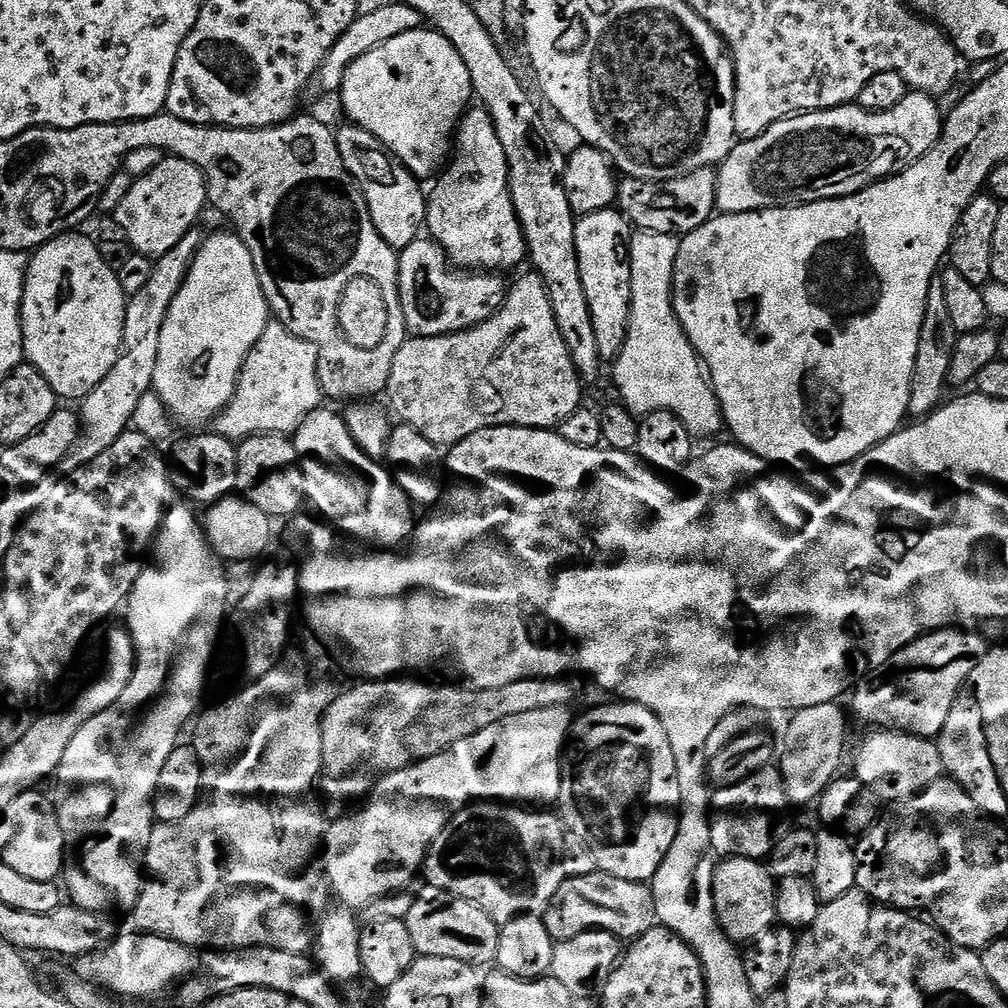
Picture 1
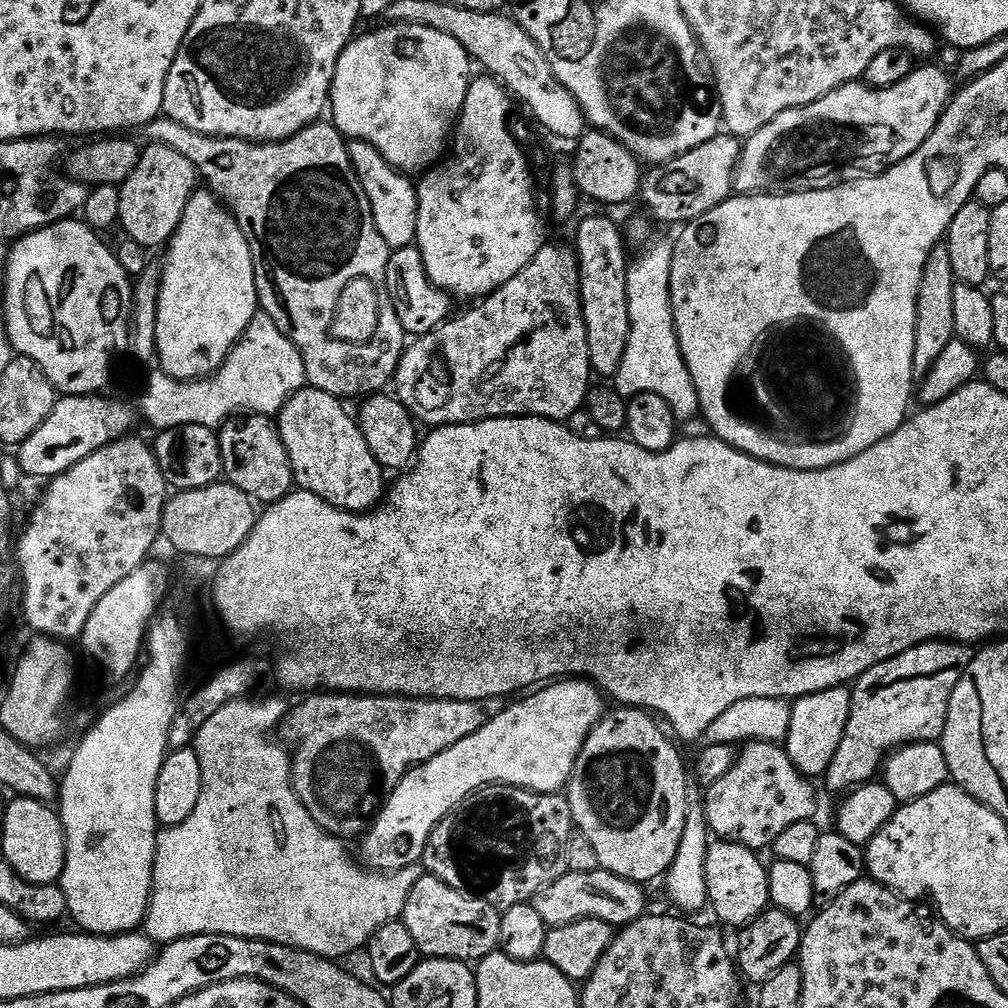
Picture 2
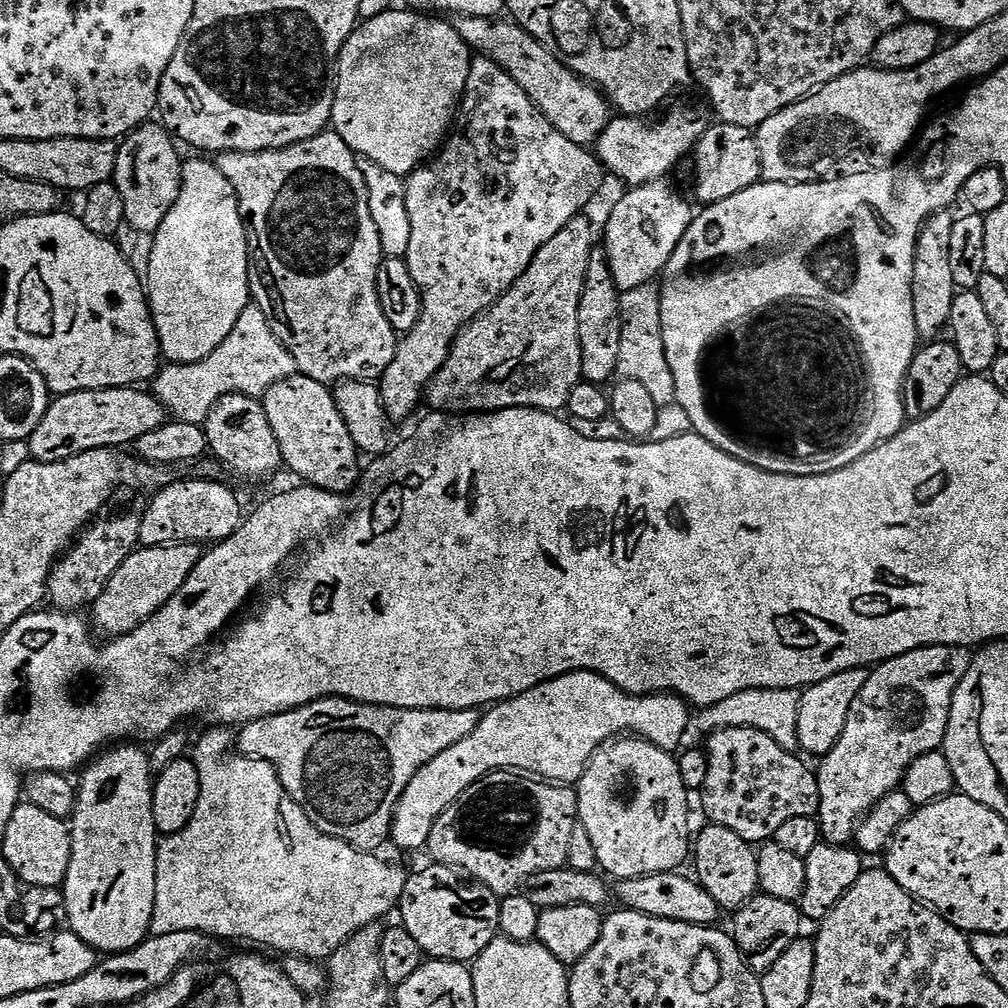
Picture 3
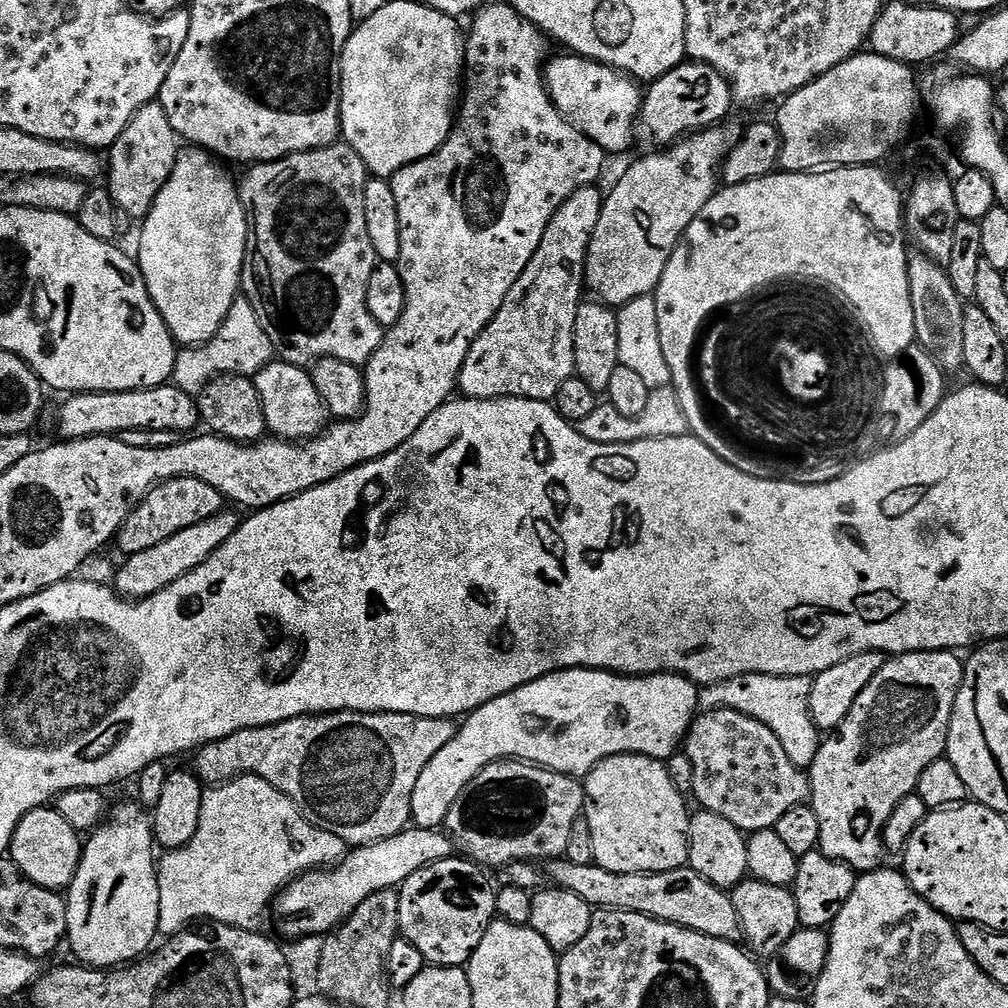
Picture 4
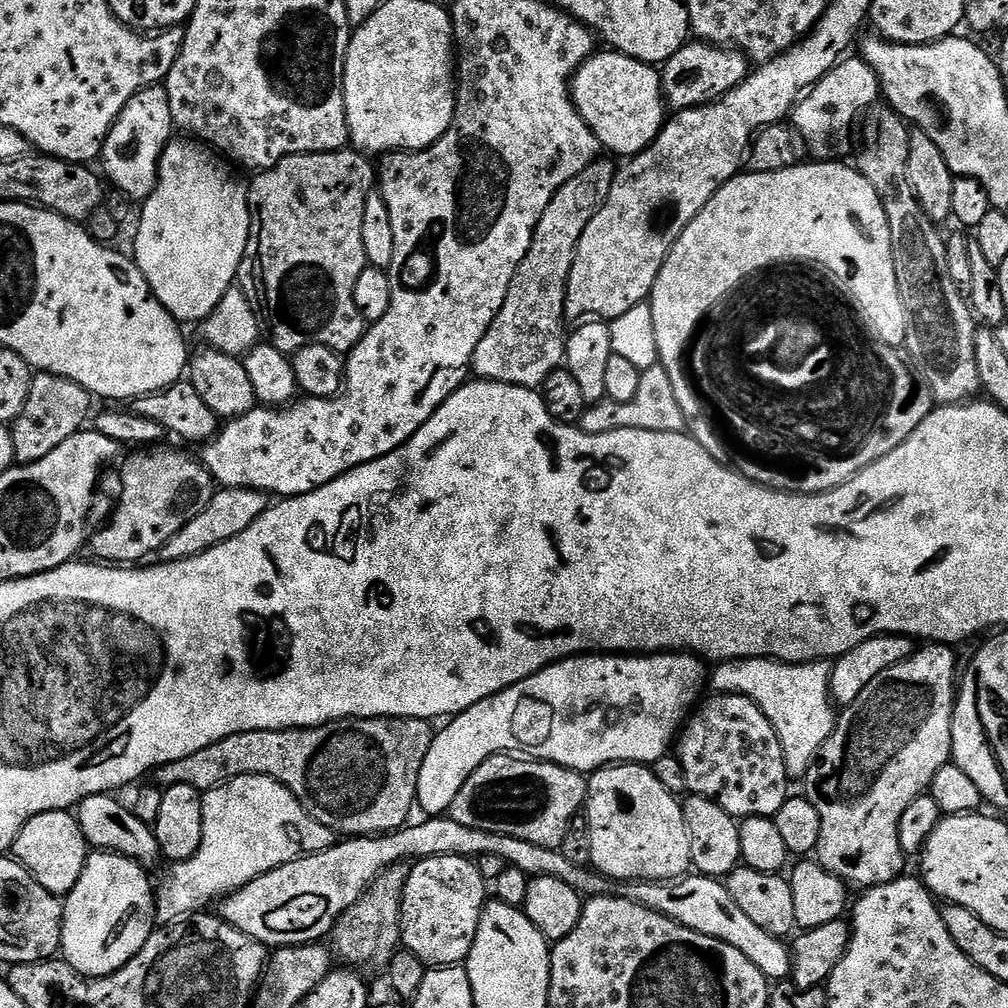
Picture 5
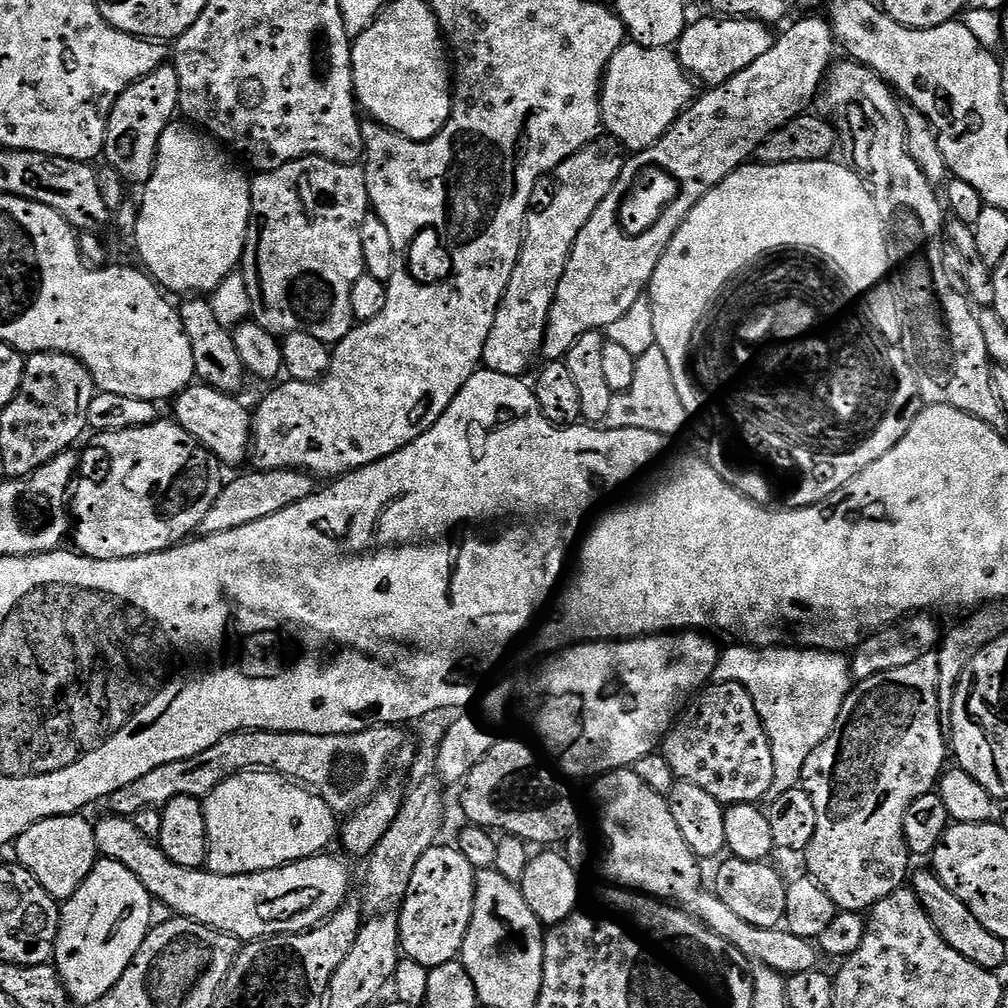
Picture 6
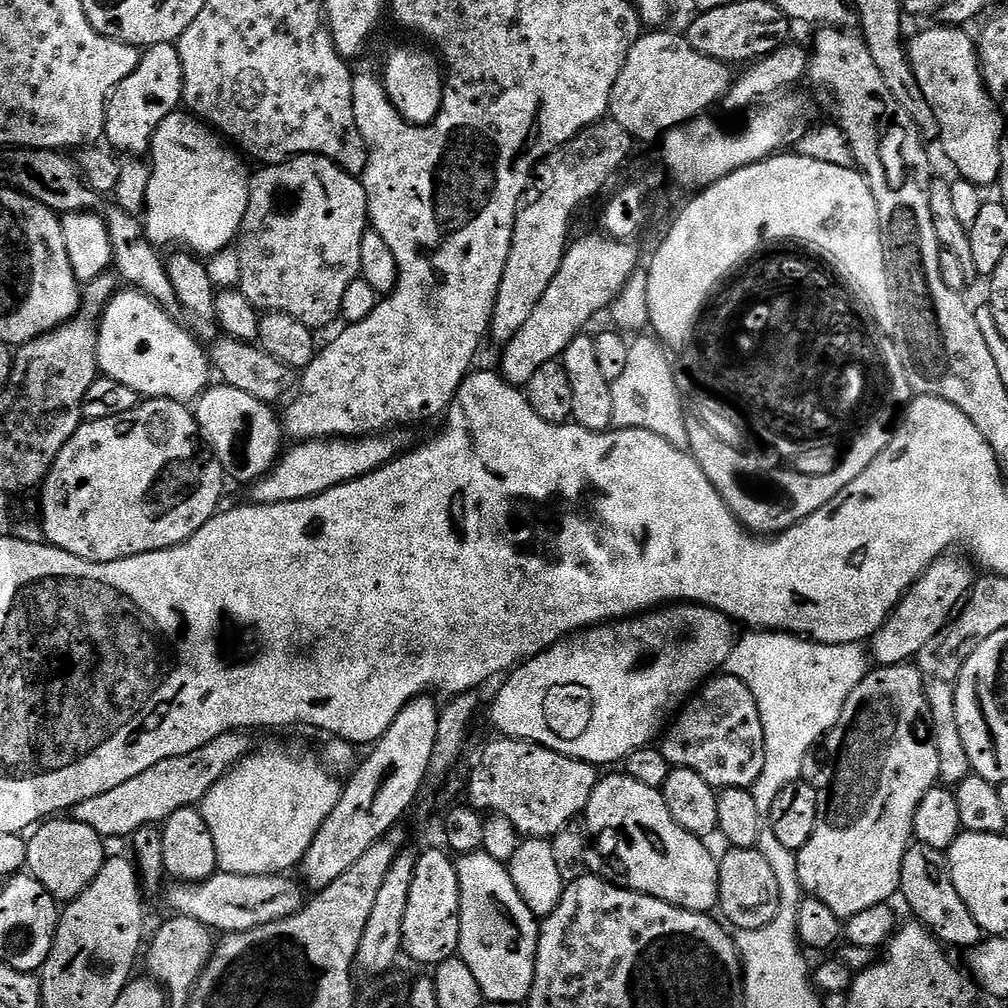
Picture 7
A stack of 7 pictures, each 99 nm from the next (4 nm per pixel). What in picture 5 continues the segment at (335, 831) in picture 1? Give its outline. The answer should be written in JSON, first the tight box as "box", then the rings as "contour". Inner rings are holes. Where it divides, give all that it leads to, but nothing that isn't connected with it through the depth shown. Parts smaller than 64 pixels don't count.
{"box":[416,651,710,818],"contour":[[[685,651],[585,654],[559,660],[451,717],[445,723],[448,725],[433,735],[430,754],[426,754],[422,774],[418,774],[416,802],[419,811],[424,811],[423,815],[428,818],[445,815],[470,774],[474,774],[474,770],[478,770],[478,766],[482,766],[482,762],[491,756],[523,754],[534,760],[543,760],[546,764],[557,764],[585,774],[613,764],[651,766],[658,758],[669,755],[682,725],[701,703],[709,684],[710,672],[705,661]]]}

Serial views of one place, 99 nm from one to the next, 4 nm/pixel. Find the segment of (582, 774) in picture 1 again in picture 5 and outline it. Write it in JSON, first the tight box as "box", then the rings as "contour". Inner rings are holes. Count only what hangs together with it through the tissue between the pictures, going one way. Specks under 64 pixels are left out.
{"box":[586,764,692,882],"contour":[[[613,764],[598,768],[587,777],[586,815],[590,838],[591,867],[609,880],[639,882],[642,880],[678,880],[692,868],[690,838],[684,821],[681,801],[672,796],[654,778],[651,767],[643,764]]]}

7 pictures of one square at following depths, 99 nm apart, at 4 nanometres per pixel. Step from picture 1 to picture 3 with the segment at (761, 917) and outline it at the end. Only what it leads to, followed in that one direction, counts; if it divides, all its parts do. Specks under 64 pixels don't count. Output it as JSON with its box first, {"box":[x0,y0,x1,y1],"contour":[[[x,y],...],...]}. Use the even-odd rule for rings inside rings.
{"box":[694,823,760,913],"contour":[[[705,823],[705,828],[694,836],[694,860],[696,856],[695,879],[707,890],[710,898],[714,898],[717,909],[735,913],[747,900],[757,895],[760,883],[758,882],[757,849],[747,844],[734,830],[726,830],[726,826]]]}

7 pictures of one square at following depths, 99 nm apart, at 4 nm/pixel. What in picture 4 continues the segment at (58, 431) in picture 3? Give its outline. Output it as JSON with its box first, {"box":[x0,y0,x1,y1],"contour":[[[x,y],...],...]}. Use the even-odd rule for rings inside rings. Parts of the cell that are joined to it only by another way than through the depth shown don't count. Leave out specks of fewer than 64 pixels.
{"box":[60,382,201,440],"contour":[[[172,382],[160,384],[157,388],[135,388],[129,392],[81,392],[79,394],[69,395],[65,400],[68,401],[60,408],[60,432],[64,440],[81,440],[82,438],[90,438],[91,436],[119,437],[121,432],[129,432],[130,430],[170,430],[171,432],[179,432],[181,434],[192,434],[197,431],[198,425],[201,423],[200,406],[194,399],[193,393],[184,392]]]}

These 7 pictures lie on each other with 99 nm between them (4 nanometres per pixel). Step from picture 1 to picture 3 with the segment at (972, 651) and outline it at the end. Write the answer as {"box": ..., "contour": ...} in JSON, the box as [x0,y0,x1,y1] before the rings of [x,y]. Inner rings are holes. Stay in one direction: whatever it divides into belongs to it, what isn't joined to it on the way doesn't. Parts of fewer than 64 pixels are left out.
{"box":[816,646,973,845],"contour":[[[930,646],[910,650],[910,654],[902,654],[898,658],[890,658],[869,671],[866,686],[862,686],[862,694],[858,694],[858,698],[854,698],[850,706],[842,738],[838,738],[834,750],[830,750],[830,754],[819,761],[820,768],[816,772],[820,795],[820,835],[827,843],[851,845],[856,827],[865,814],[882,798],[886,798],[886,794],[897,791],[903,785],[909,766],[922,758],[922,754],[943,749],[952,699],[966,670],[972,664],[972,658],[973,653],[967,648]]]}

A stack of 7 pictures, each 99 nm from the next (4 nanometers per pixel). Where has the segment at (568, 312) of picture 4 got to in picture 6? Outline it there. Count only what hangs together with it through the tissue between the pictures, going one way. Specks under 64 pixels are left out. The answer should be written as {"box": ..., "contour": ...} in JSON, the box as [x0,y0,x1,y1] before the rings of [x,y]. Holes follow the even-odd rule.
{"box":[483,138,625,377],"contour":[[[597,138],[570,154],[536,185],[532,207],[524,223],[524,241],[518,262],[494,314],[490,338],[486,338],[483,367],[498,374],[523,377],[532,359],[541,355],[550,306],[554,302],[558,282],[566,270],[570,250],[582,226],[590,222],[590,214],[598,210],[598,202],[602,202],[602,198],[610,194],[614,182],[618,182],[625,159],[625,149],[617,140]]]}

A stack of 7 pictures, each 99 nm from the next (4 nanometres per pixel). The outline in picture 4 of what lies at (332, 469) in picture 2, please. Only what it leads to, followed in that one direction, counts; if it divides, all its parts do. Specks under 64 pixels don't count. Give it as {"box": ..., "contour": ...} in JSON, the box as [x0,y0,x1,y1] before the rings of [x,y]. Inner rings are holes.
{"box":[254,362,326,442],"contour":[[[273,362],[254,377],[262,414],[273,437],[293,442],[303,442],[320,435],[326,427],[326,409],[311,375],[301,365]]]}

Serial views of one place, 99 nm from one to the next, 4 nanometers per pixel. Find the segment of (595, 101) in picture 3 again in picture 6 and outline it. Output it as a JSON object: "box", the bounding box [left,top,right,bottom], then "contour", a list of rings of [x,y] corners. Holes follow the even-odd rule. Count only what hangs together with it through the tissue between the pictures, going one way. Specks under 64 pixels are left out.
{"box":[600,42,698,153],"contour":[[[625,42],[610,58],[600,86],[600,118],[602,128],[611,139],[617,140],[629,153],[643,152],[666,134],[666,130],[692,103],[698,88],[693,77],[685,72],[672,48],[647,48],[635,42]]]}

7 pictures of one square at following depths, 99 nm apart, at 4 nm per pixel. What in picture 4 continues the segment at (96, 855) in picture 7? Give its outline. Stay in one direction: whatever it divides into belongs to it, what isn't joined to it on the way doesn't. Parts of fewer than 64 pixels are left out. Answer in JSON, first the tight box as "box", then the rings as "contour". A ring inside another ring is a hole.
{"box":[10,806,82,892],"contour":[[[45,806],[30,810],[18,822],[12,835],[10,858],[34,882],[52,892],[66,890],[72,885],[82,855],[82,836],[66,822],[55,807]]]}

